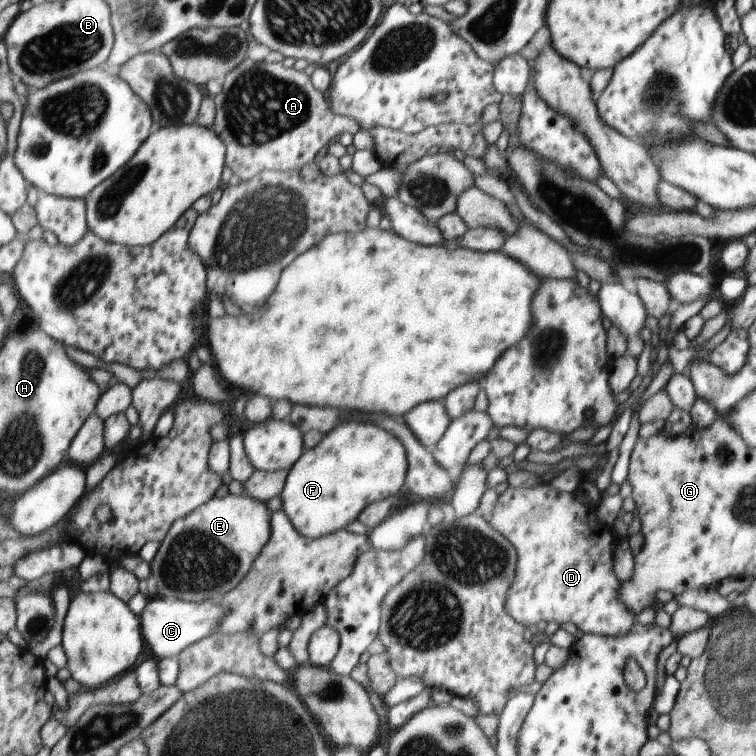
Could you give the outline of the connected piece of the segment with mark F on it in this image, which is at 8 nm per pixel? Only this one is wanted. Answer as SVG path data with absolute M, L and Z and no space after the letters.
M349 419L342 422L343 424L337 424L337 426L333 427L331 431L328 431L327 434L322 435L321 440L311 448L311 450L303 450L303 454L295 463L295 466L287 471L283 483L283 490L281 490L279 494L279 498L281 498L281 509L288 514L288 518L292 521L297 532L299 532L301 536L307 536L309 540L331 535L332 532L337 532L345 528L349 522L359 518L360 512L363 511L368 504L371 504L373 501L387 499L388 497L395 497L395 494L399 492L399 488L403 488L404 486L405 475L408 470L408 458L405 446L400 438L389 432L388 429L381 428L380 425L374 424L371 421Z

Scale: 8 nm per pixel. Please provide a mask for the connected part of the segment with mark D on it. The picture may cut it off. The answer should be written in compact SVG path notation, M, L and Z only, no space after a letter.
M543 482L533 488L508 487L497 496L487 521L515 548L516 578L506 602L513 620L529 628L537 628L539 622L557 622L559 625L571 622L581 632L601 636L625 636L635 626L635 614L617 600L620 580L613 574L613 540L607 526L597 520L592 505L581 504L572 492L557 492Z

